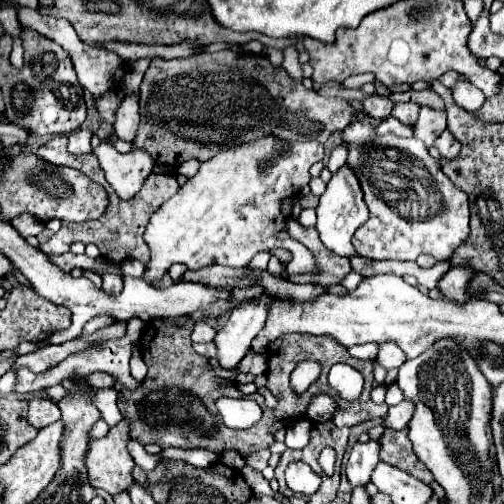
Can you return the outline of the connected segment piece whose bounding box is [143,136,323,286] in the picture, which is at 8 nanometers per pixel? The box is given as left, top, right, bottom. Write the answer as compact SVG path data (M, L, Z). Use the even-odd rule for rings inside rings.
M263 136L251 144L221 150L203 162L197 174L151 216L143 234L151 250L143 278L155 286L175 262L185 264L189 270L201 270L213 264L241 268L247 266L257 252L273 248L287 248L293 254L289 274L315 274L317 260L303 244L289 236L281 204L309 184L311 166L323 160L323 146L319 142L293 144L287 152L281 152L277 164L259 170L261 160L273 158L275 154L277 140Z

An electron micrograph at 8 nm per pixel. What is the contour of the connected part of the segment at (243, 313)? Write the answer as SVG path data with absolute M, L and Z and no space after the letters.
M261 294L261 300L245 304L229 314L223 328L217 330L217 362L221 368L237 368L239 360L249 352L251 340L263 330L267 320L269 298Z

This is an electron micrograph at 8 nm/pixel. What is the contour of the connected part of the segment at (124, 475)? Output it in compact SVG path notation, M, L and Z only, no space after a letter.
M121 420L117 426L113 426L107 432L107 436L103 436L99 440L91 440L91 448L87 450L87 474L89 474L93 488L103 488L111 496L115 496L133 482L131 470L133 470L135 462L125 446L127 440L129 440L129 424L125 420Z

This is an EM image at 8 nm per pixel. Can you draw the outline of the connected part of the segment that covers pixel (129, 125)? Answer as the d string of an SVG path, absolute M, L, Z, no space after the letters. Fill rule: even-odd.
M127 96L117 114L115 114L115 124L113 124L117 136L129 144L133 144L139 128L139 98L137 96Z

